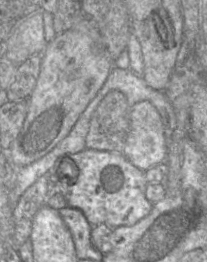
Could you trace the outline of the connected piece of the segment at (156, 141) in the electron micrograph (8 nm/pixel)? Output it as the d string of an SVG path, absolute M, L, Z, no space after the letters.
M140 101L130 107L130 123L123 155L138 169L146 171L149 168L165 163L167 146L161 117L149 101Z

